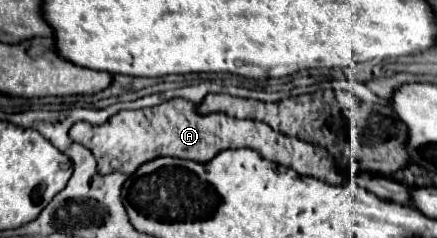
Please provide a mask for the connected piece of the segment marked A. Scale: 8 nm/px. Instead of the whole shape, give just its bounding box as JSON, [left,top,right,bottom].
[70,99,348,185]

